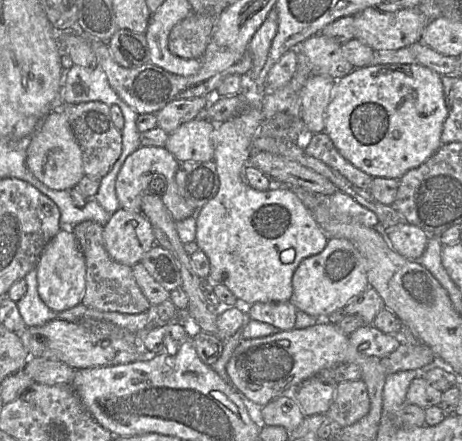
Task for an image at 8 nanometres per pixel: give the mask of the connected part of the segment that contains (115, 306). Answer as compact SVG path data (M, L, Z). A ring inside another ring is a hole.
M84 221L72 228L86 264L86 285L81 303L103 312L139 314L150 309L133 275L132 267L114 261L104 246L103 226L94 221Z

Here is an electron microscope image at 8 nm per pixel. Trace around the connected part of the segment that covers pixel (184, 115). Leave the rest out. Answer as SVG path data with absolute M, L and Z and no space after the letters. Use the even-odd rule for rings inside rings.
M201 96L173 100L157 111L157 127L170 134L181 124L200 117L200 111L210 104L213 97Z

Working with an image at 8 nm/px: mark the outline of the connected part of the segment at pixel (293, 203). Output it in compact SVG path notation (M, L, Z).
M260 96L258 105L253 105L248 113L215 124L212 133L213 161L219 176L219 189L217 194L196 213L195 242L209 259L208 278L211 280L212 286L221 284L227 287L237 299L235 306L246 310L246 312L256 302L291 301L292 279L299 264L304 259L321 253L329 240L292 188L273 186L269 190L258 191L246 182L245 167L254 152L255 132L262 121Z

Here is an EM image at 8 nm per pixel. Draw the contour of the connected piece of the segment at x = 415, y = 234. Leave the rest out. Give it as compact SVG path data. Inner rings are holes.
M405 221L386 229L383 233L391 247L410 260L421 258L430 237L421 228Z

